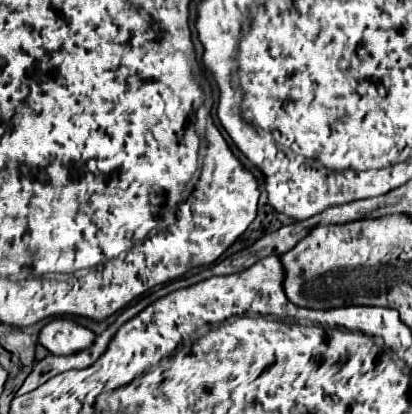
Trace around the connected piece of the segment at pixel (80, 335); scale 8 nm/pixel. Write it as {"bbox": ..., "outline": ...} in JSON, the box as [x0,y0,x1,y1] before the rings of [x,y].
{"bbox":[39,317,95,355],"outline":[[[67,317],[49,321],[39,335],[39,343],[45,345],[53,355],[77,353],[93,345],[93,341],[95,341],[95,333],[91,329]]]}

